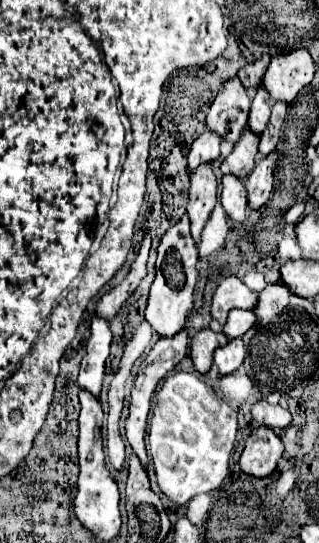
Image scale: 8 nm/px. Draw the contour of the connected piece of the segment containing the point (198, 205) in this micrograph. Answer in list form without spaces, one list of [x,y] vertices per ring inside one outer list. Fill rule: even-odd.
[[[200,166],[192,176],[190,176],[190,202],[188,202],[188,218],[192,224],[192,238],[196,244],[200,244],[200,234],[202,228],[206,226],[210,212],[214,210],[218,202],[216,194],[216,178],[212,172],[212,166]]]

